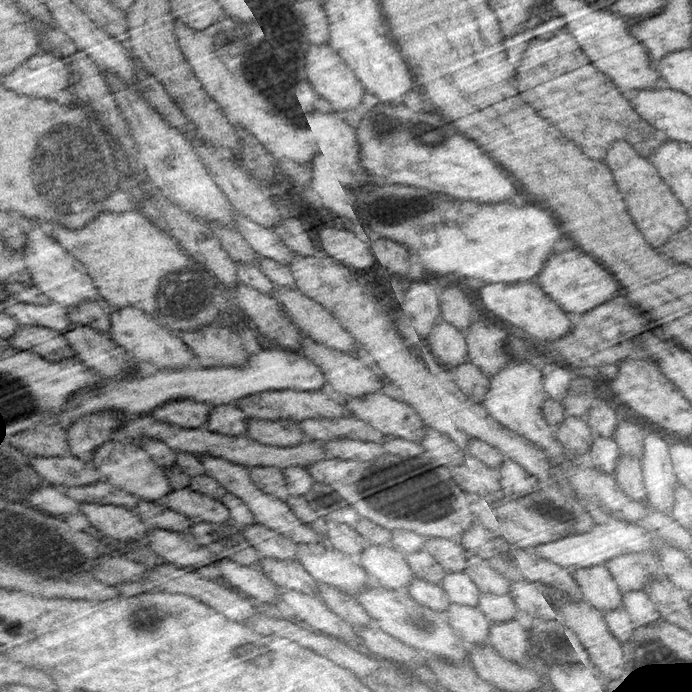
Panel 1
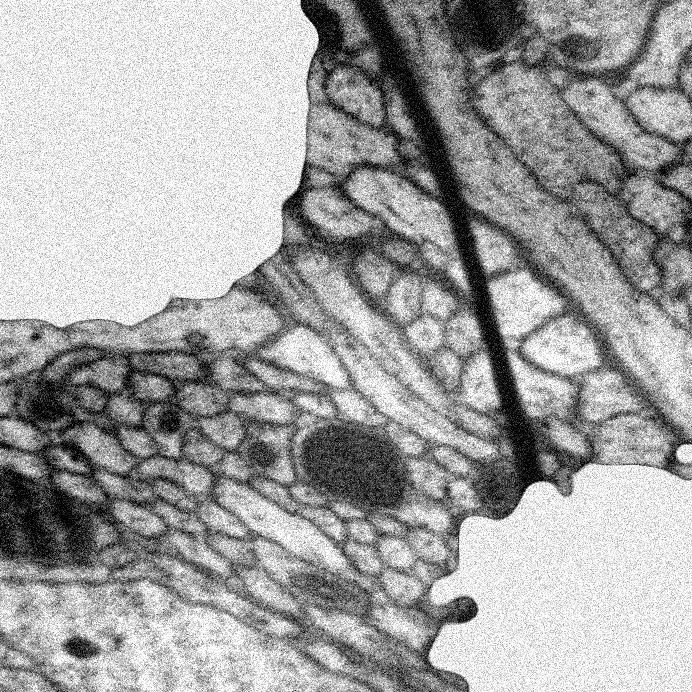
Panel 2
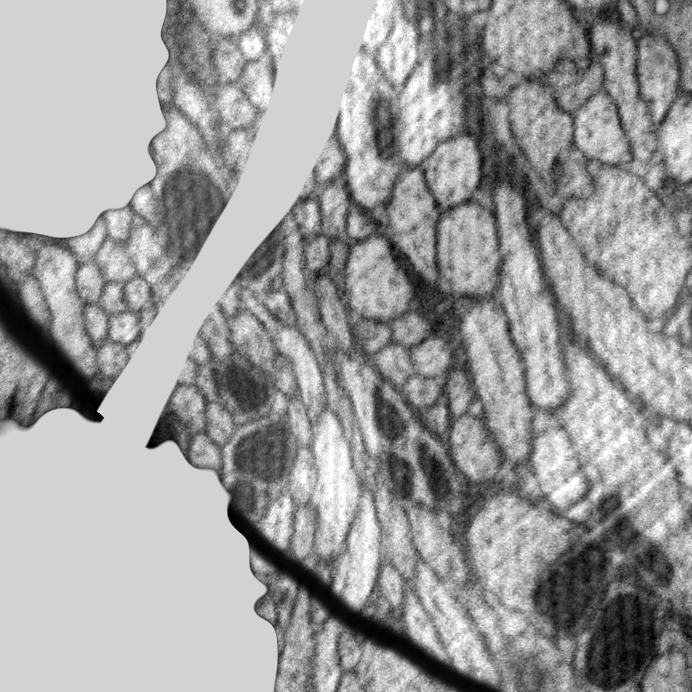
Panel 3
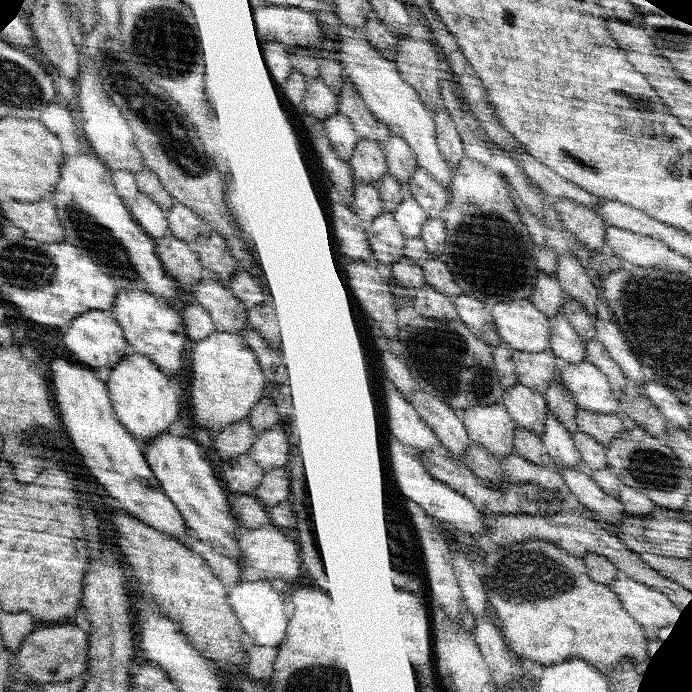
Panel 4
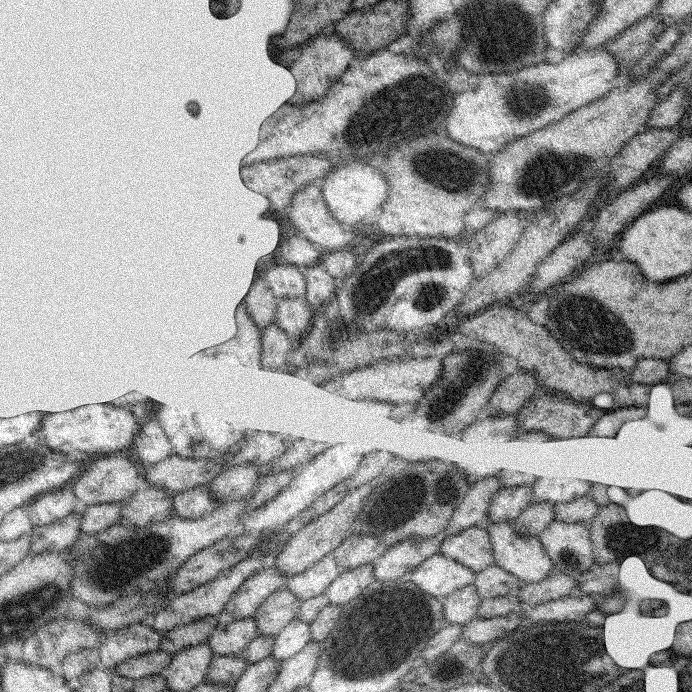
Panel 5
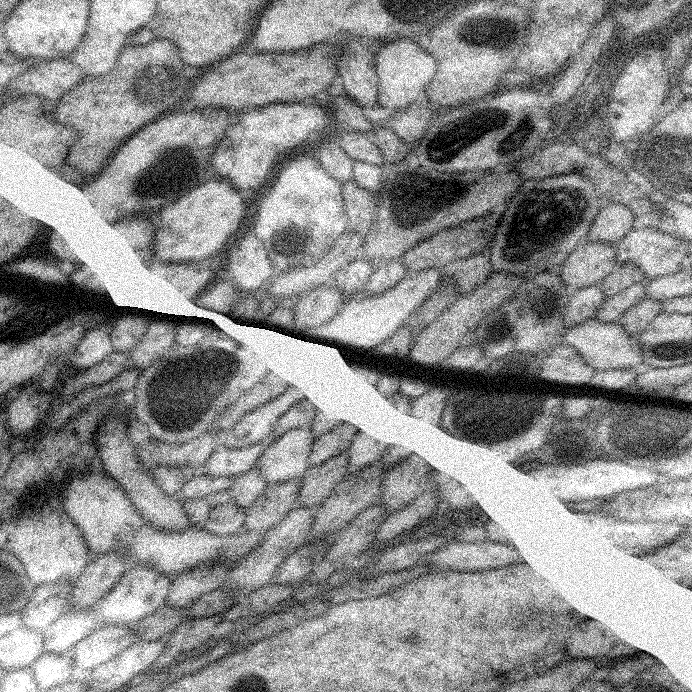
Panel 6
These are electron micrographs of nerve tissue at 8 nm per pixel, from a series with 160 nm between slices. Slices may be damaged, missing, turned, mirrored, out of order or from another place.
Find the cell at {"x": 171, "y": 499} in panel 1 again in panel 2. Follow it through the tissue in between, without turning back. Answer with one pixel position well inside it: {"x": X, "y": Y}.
{"x": 192, "y": 478}

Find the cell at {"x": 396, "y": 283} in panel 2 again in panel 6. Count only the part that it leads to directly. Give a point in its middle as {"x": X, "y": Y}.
{"x": 392, "y": 148}

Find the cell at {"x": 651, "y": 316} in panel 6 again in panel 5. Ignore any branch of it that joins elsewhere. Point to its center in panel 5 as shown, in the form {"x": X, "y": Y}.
{"x": 531, "y": 520}

